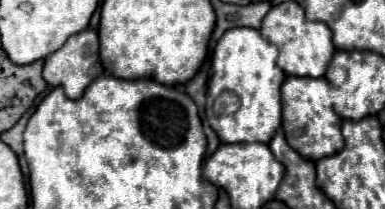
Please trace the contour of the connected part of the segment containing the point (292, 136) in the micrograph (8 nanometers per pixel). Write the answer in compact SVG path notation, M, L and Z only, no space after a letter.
M287 77L281 85L281 103L283 103L283 129L287 143L299 151L299 155L317 161L321 157L333 155L343 149L341 135L341 117L335 113L331 97L331 83L325 77Z

